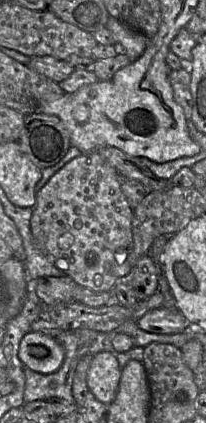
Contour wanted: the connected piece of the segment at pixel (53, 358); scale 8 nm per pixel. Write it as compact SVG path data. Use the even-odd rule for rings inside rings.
M30 331L20 342L18 357L25 368L47 375L62 366L65 350L56 338Z

